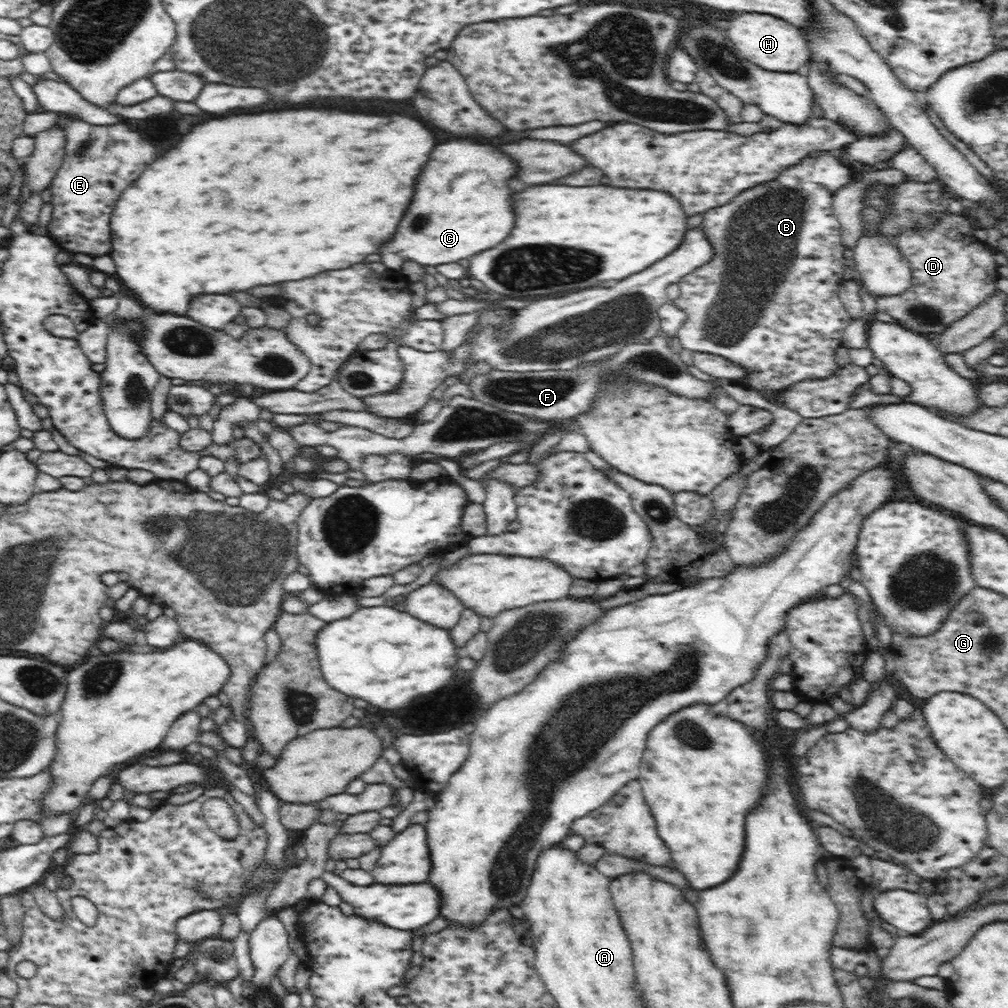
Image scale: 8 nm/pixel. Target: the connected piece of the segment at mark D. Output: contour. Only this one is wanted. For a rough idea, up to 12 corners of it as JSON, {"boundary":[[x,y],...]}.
{"boundary":[[969,214],[902,236],[908,290],[877,310],[923,337],[999,292]]}

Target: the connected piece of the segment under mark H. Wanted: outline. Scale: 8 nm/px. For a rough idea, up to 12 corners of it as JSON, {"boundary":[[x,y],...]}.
{"boundary":[[741,14],[726,34],[771,72],[802,71],[802,30],[776,16]]}

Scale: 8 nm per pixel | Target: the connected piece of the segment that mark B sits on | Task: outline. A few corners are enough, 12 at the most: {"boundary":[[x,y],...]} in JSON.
{"boundary":[[836,152],[702,213],[667,302],[749,389],[814,380],[842,304]]}

